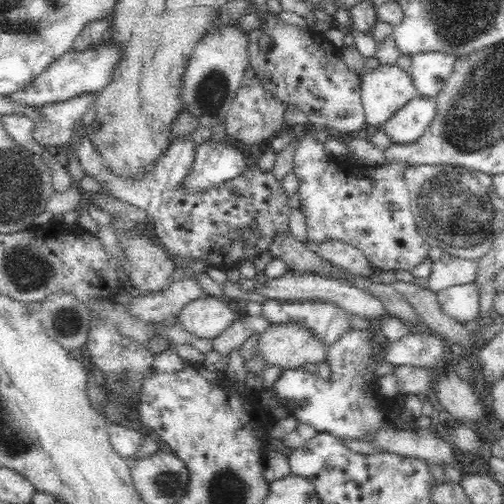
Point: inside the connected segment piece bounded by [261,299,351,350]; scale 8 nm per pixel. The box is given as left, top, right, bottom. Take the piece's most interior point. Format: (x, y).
(326, 323)

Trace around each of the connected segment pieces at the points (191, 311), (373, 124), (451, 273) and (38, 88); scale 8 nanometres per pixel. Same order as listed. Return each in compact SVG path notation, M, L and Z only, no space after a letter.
M200 296L188 302L178 313L181 324L192 336L214 341L240 315L240 310L216 296Z
M380 65L374 70L364 71L361 75L361 89L359 90L367 130L382 129L387 121L394 116L409 100L417 96L408 71L398 65Z
M444 253L442 258L432 264L431 274L428 276L428 288L435 293L439 290L460 284L473 284L478 276L478 260L463 259Z
M101 42L86 50L78 50L72 47L62 56L54 59L44 70L27 82L22 90L7 94L7 100L11 100L19 106L42 106L48 103L64 102L80 94L95 94L109 81L111 68L117 61L119 50L111 44Z

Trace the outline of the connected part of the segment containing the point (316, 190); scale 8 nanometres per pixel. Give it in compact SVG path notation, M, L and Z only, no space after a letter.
M314 127L304 130L293 156L294 174L299 182L299 209L305 217L307 236L318 243L338 239L360 249L366 258L381 270L411 271L414 266L428 258L430 244L418 232L412 210L412 199L403 179L405 164L385 162L370 170L366 166L355 166L335 156L329 155L323 149L323 143L314 137Z

